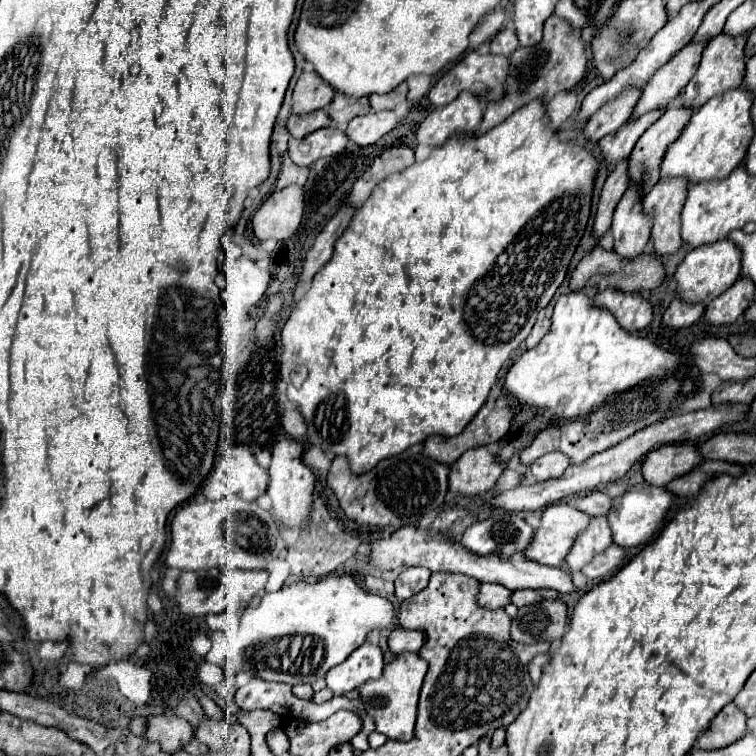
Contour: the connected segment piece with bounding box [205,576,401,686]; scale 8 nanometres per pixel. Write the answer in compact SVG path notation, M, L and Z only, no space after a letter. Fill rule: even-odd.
M327 576L319 582L295 582L289 586L283 586L277 592L269 592L261 598L259 606L249 606L241 614L241 626L231 634L225 636L223 632L209 632L209 638L213 642L211 652L205 656L207 662L215 662L223 668L227 674L237 674L241 670L251 670L255 676L263 680L273 682L287 682L287 684L303 684L303 682L315 682L317 678L325 676L329 668L341 664L355 648L359 648L369 632L383 630L383 628L401 628L397 622L397 608L393 602L381 594L371 594L359 588L351 576ZM295 636L313 636L319 640L319 662L297 662L291 658L291 640Z

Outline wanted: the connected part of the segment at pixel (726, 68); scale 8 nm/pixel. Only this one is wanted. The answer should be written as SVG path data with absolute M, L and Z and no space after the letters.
M719 34L719 36L715 36L713 40L707 42L695 76L691 78L691 82L683 88L683 92L679 96L679 104L683 108L697 110L707 100L711 100L713 96L719 96L719 94L723 94L727 90L735 90L737 86L741 86L743 74L745 74L745 56L743 56L745 40L747 40L745 34L743 36L737 36L737 38L731 38L727 34Z

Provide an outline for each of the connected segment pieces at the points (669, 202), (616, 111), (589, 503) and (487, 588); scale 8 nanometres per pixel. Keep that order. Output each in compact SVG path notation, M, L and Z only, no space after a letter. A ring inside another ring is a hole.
M659 180L643 198L643 212L651 216L651 238L657 256L675 254L681 248L679 212L687 198L685 180Z
M629 90L629 92L623 92L617 100L605 104L597 114L589 118L589 124L585 126L585 138L591 142L599 142L605 134L609 136L617 132L621 126L625 126L639 96L641 96L641 90Z
M591 492L583 498L575 498L573 506L585 510L591 516L607 516L609 506L613 506L613 498L607 496L605 492Z
M481 584L479 586L479 604L487 610L505 608L511 602L511 590L501 584Z

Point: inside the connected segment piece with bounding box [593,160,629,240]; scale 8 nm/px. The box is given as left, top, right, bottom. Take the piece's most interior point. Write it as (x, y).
(615, 186)

